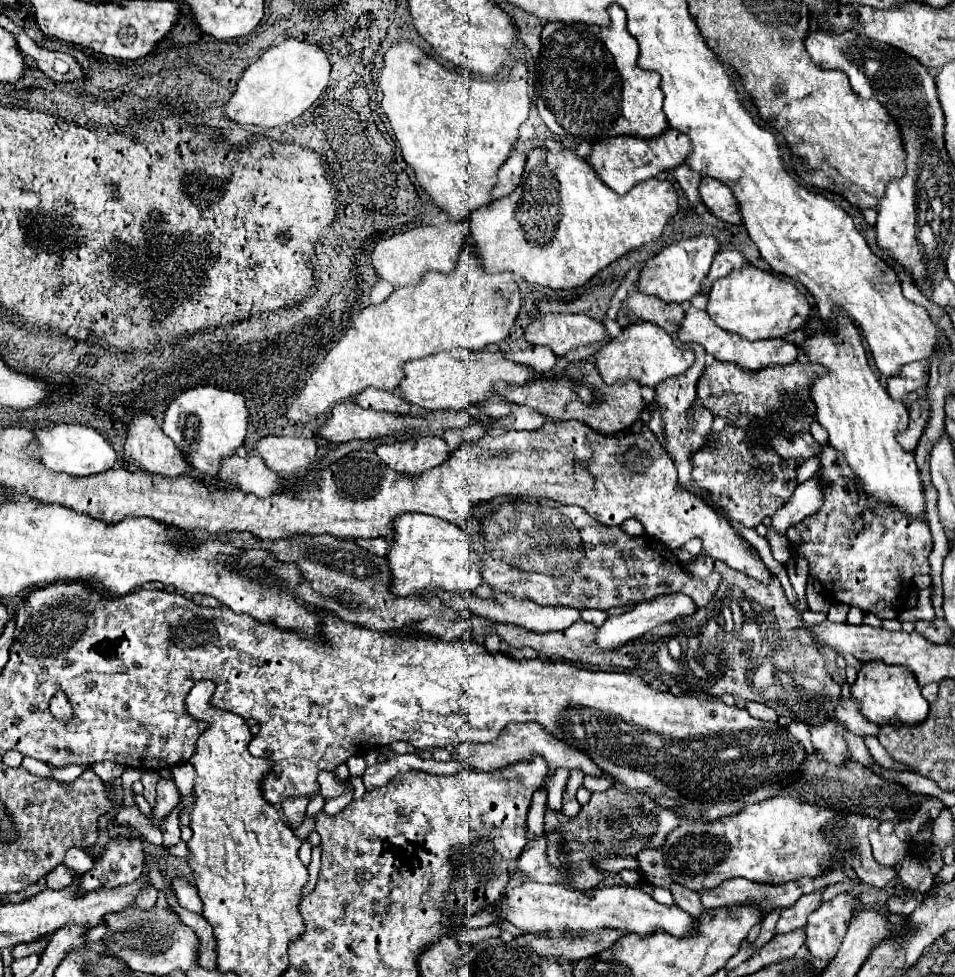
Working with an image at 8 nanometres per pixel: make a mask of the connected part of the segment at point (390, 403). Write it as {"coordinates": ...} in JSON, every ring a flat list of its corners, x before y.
{"coordinates":[[374,387,364,389,354,403,358,403,364,409,374,409,374,411,386,411,394,415,408,415,410,413,410,401,402,399,398,393,388,393,388,391,378,391]]}

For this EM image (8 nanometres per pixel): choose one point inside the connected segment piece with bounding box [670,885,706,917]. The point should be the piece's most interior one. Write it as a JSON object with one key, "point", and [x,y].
{"point":[687,899]}

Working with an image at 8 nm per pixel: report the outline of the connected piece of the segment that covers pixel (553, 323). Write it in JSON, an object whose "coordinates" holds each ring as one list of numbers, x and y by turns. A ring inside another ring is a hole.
{"coordinates":[[546,315,526,327,528,343,550,347,558,357,578,347,602,343,606,337,606,327,586,315]]}

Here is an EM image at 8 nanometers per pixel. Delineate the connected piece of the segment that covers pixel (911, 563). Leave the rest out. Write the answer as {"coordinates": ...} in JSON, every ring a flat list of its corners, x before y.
{"coordinates":[[808,431,796,433,792,437,778,435,772,437,770,441,772,447,784,459,794,459,796,465,802,465,802,461,808,461,812,457,820,459,816,477,822,477,824,503,814,515,806,517,806,521,800,521,798,525,788,529,786,537,798,549,794,551,794,555,804,557,808,561,810,577,818,579,822,587,830,591,838,601,852,607,860,607,864,613,874,613,880,619,896,619,908,601,908,593,912,591,912,577,931,572,928,557,932,551,932,535,928,525,920,521,910,521,908,517,900,515,894,509,868,505,864,493,860,493,860,487,854,485,854,475,850,473,850,467,846,467,842,453,838,453,830,445,822,447,818,441,814,441,814,437]]}

